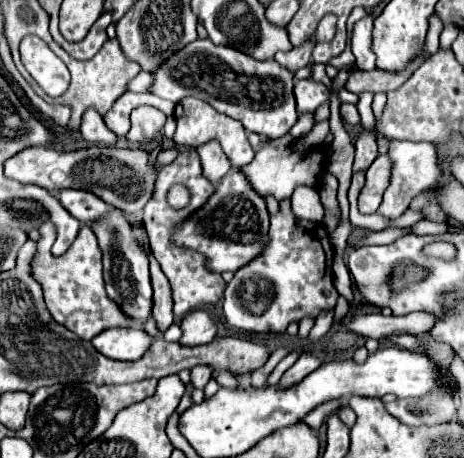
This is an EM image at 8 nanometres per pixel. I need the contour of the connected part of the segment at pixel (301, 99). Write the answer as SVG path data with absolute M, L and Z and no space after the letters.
M301 79L295 83L295 99L299 113L315 113L329 99L329 89L319 81Z

